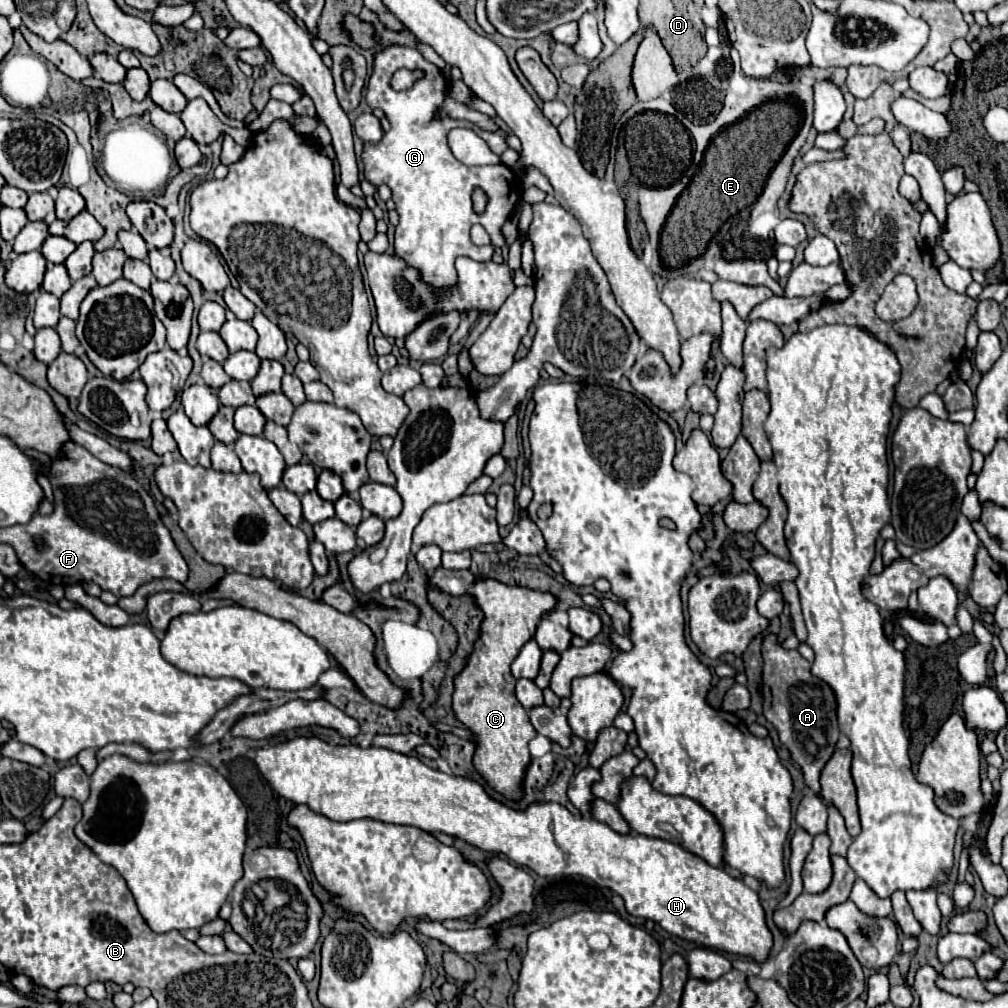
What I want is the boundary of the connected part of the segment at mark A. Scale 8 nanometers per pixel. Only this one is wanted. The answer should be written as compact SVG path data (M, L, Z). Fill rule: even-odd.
M768 635L762 643L764 673L762 673L762 697L764 697L764 717L776 727L780 743L786 745L794 761L804 771L804 781L816 793L820 791L820 771L830 759L834 745L838 741L836 705L830 687L818 681L810 673L810 663L798 651L786 651L776 641L776 635Z

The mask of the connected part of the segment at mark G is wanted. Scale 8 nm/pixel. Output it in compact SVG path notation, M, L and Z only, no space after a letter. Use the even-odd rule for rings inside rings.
M388 47L376 53L374 71L368 79L366 101L370 107L380 107L388 121L390 131L384 133L378 143L364 143L362 163L364 163L364 179L372 185L388 185L392 191L392 201L396 203L396 211L400 215L400 223L396 225L394 249L396 255L414 267L420 273L420 279L432 287L440 297L450 295L458 285L454 261L464 255L474 261L490 261L494 249L504 245L504 237L500 235L502 223L514 211L514 207L522 199L522 185L518 175L506 165L484 165L484 167L468 167L460 163L448 143L446 135L452 127L468 127L476 135L480 135L492 153L504 153L508 149L506 137L502 131L486 131L470 121L432 121L434 111L442 105L446 79L442 71L428 63L420 51L410 47ZM396 69L422 69L424 77L420 77L412 89L392 91L390 77ZM480 187L486 197L486 209L482 213L474 211L472 193ZM474 223L484 225L492 243L488 247L476 247L470 241L470 227Z

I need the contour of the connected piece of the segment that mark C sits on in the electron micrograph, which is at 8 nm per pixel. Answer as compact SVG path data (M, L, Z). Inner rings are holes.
M438 567L428 577L428 585L430 587L438 587L440 591L456 595L456 597L470 595L470 597L474 597L476 607L484 613L484 619L480 623L480 637L474 643L474 651L472 651L472 655L468 655L466 667L460 673L456 673L456 677L454 677L452 709L454 709L456 719L462 721L476 737L476 751L474 751L474 759L472 759L476 771L488 781L488 785L492 789L496 789L504 797L518 799L520 797L520 783L522 783L522 777L524 777L524 769L530 763L528 741L536 735L536 731L530 725L530 719L528 719L524 707L520 705L520 701L514 697L514 703L512 703L512 683L516 685L516 679L512 679L510 663L520 653L520 649L534 637L538 623L548 613L552 613L552 609L558 603L558 597L552 595L550 591L534 591L534 589L528 589L528 587L510 587L510 585L506 585L502 581L492 579L492 577L478 577L470 569L450 571L450 569Z

